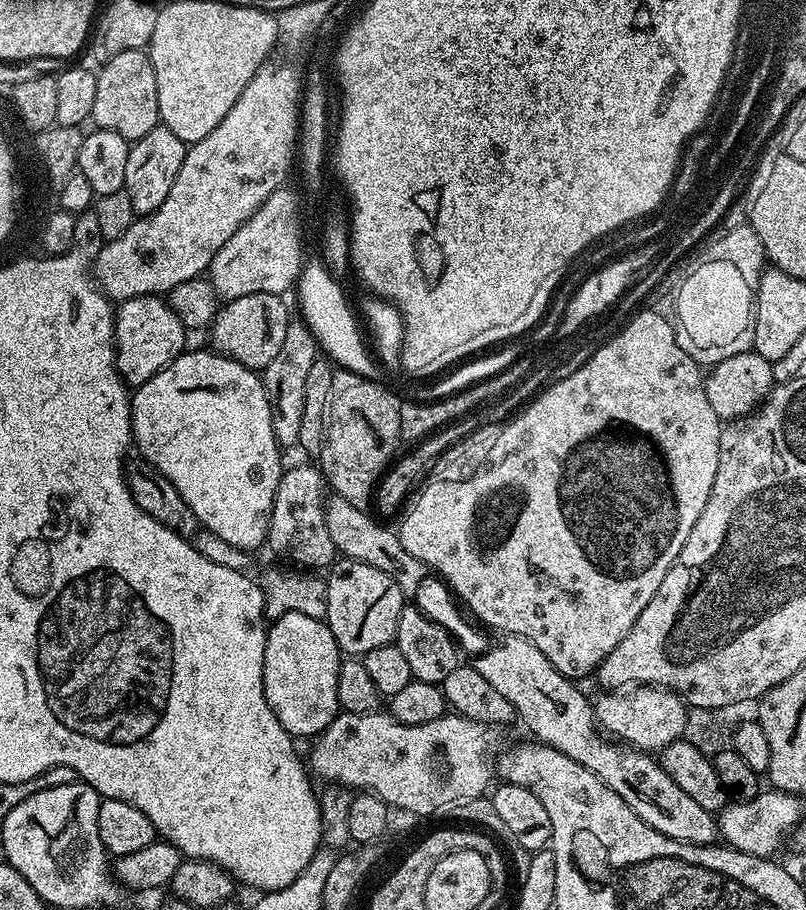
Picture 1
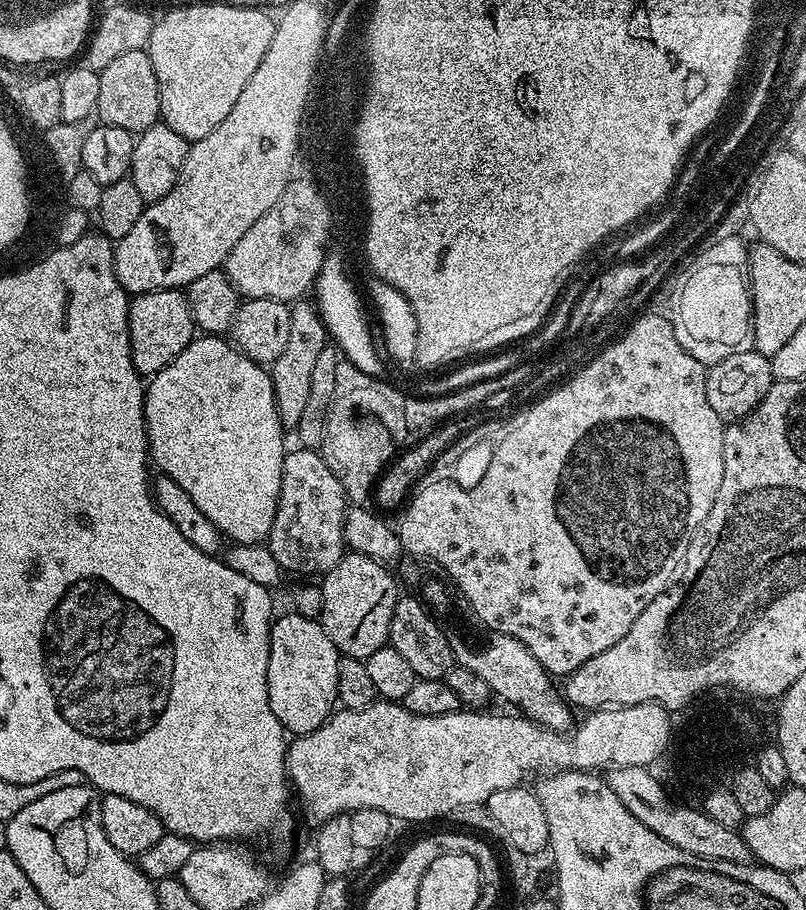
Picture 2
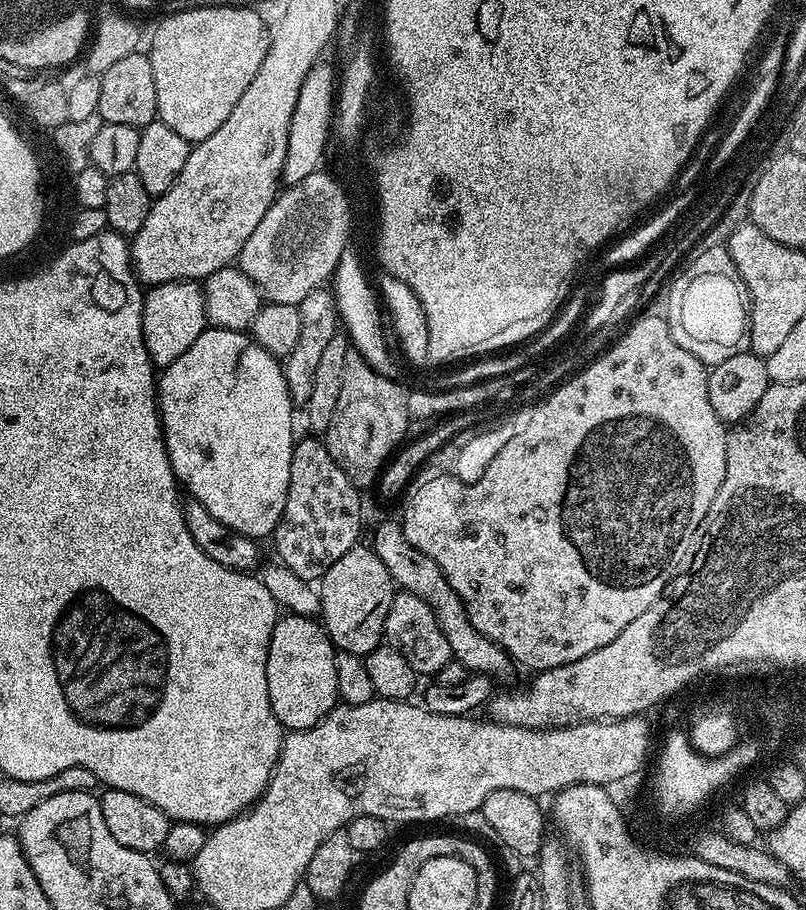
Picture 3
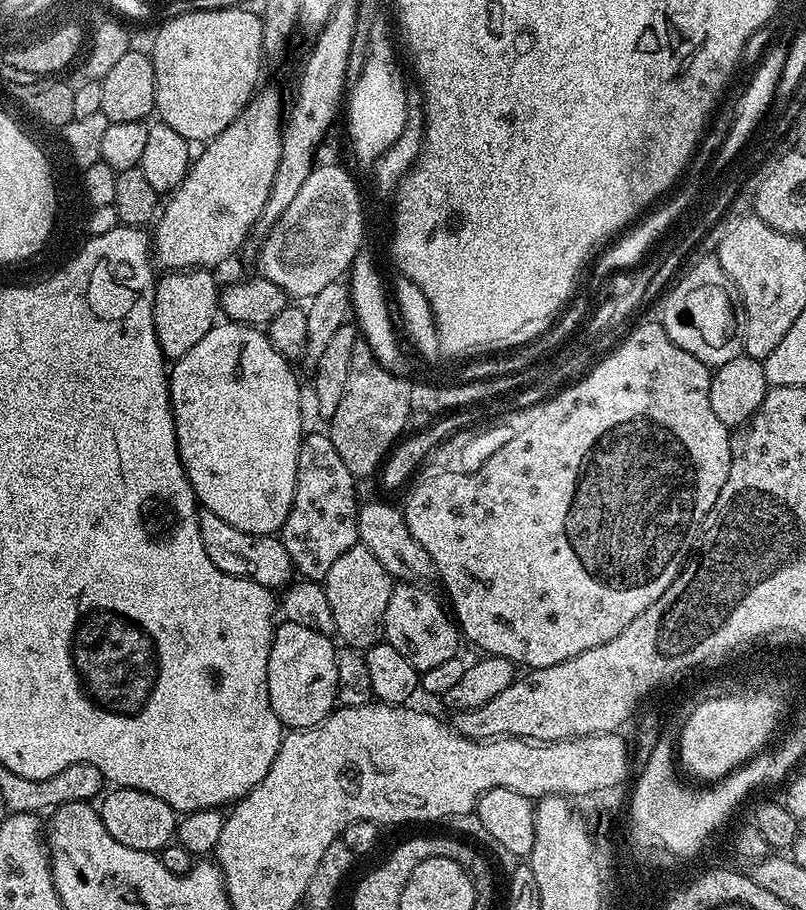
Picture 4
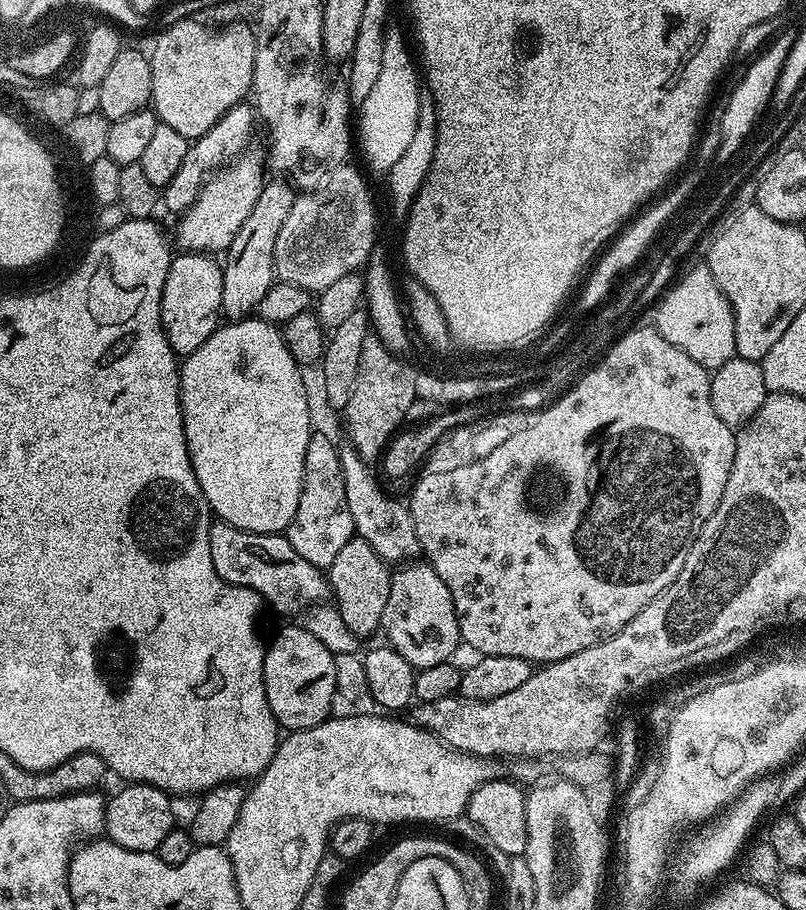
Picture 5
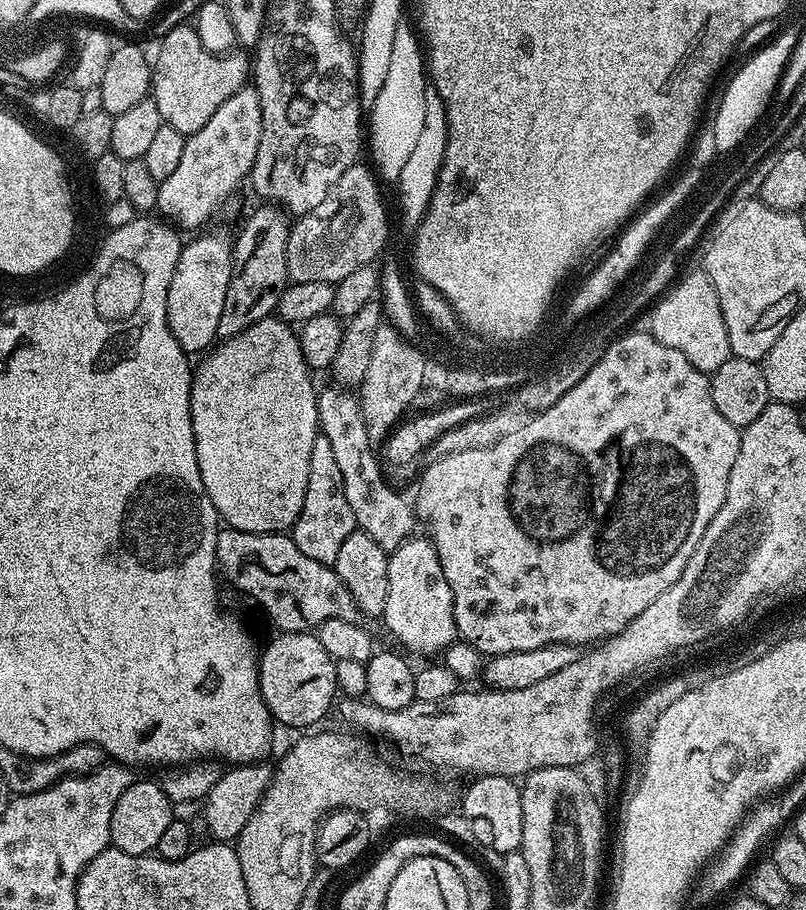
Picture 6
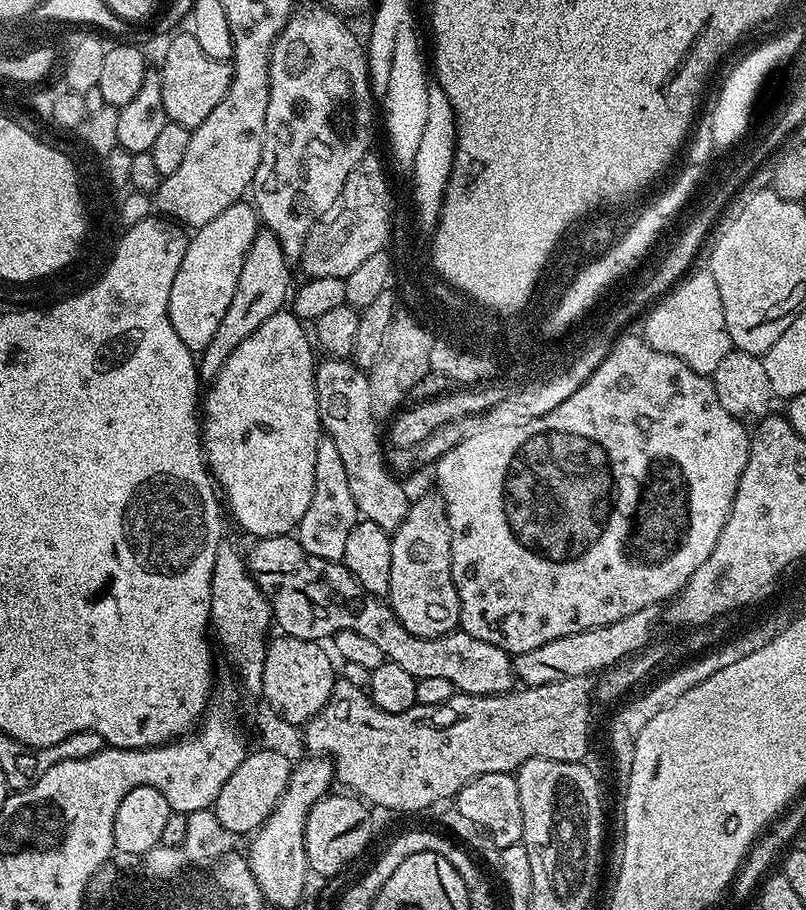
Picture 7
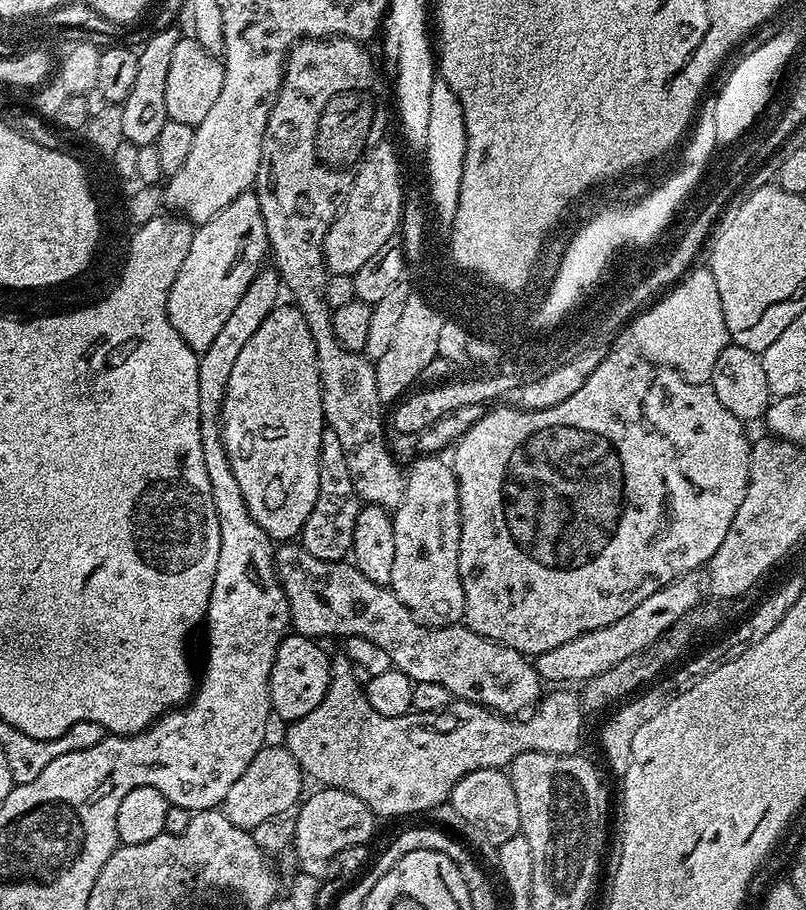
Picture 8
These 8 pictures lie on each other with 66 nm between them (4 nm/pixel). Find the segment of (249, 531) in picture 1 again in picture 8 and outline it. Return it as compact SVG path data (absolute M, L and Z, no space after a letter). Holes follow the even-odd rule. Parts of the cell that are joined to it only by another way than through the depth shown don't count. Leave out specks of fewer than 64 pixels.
M281 303L268 315L266 322L262 322L262 326L254 330L250 342L246 342L246 346L238 354L238 359L234 362L234 370L230 373L230 382L226 385L226 396L220 415L220 429L226 446L226 459L230 462L230 470L234 472L234 478L238 480L242 498L246 500L246 506L254 522L258 522L258 526L266 530L266 534L273 542L295 541L304 528L306 518L310 518L310 510L314 510L314 498L318 498L318 458L322 446L322 434L326 427L320 393L320 371L316 365L316 343L310 334L310 326L306 326L306 318L302 318L300 309L287 303Z

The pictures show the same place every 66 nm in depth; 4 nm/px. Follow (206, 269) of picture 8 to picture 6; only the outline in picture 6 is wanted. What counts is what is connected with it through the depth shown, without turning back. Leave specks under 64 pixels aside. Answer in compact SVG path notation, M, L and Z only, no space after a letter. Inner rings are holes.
M220 232L196 234L192 241L185 243L180 249L178 266L174 266L174 278L170 278L170 290L166 294L166 318L174 338L178 338L178 346L189 354L204 354L217 343L218 317L222 315L222 306L226 303L226 286L230 286L232 273L232 246L233 241L228 240Z

